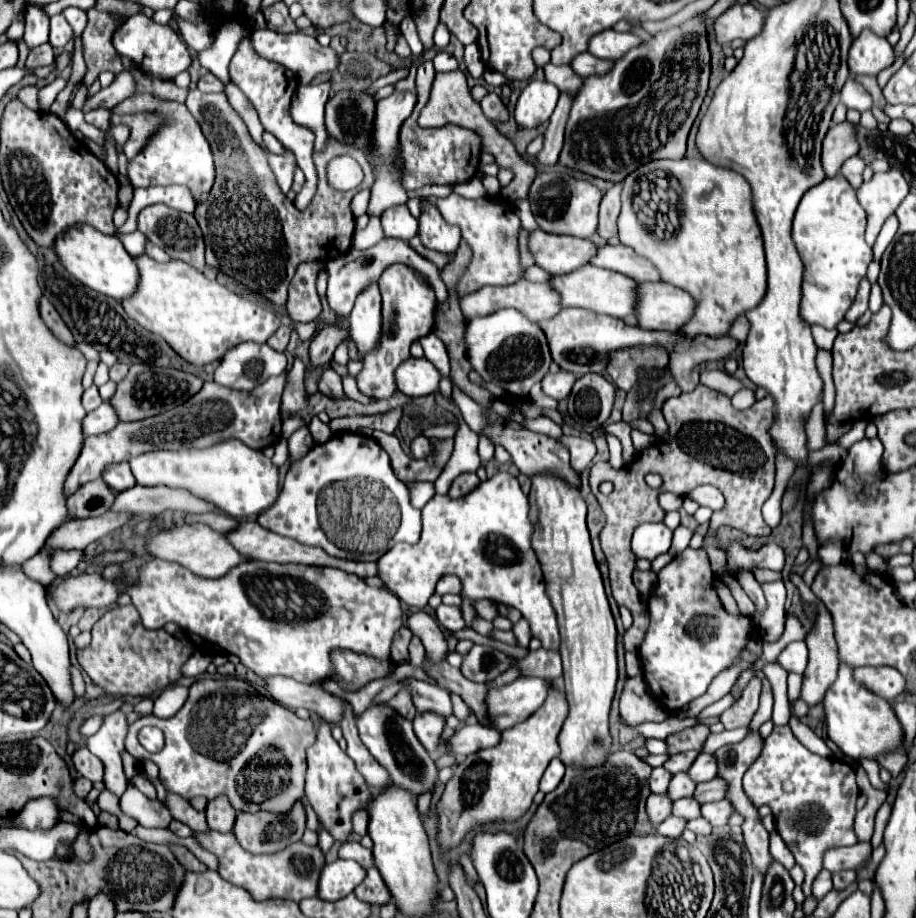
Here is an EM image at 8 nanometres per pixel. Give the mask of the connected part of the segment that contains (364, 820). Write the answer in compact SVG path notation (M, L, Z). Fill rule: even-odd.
M356 810L352 816L352 832L366 836L368 832L368 812L366 810Z

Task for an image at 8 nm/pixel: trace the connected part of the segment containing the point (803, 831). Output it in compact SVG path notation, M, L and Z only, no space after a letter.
M774 726L772 734L764 742L762 754L744 774L744 790L756 808L762 804L772 808L776 830L806 872L802 884L804 896L810 896L816 874L822 870L820 856L824 850L858 842L852 826L858 798L854 768L846 762L812 754L798 742L790 726Z

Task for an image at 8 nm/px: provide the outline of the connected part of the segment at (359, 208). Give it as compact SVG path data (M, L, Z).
M360 190L360 192L356 192L356 196L352 198L352 212L354 212L356 216L364 214L366 208L368 208L368 202L370 202L370 190Z

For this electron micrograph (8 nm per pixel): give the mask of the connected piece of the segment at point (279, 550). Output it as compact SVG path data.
M240 520L240 526L228 534L228 540L232 540L232 544L236 544L236 548L240 548L240 552L244 552L244 556L252 556L252 560L264 560L264 562L280 562L280 564L308 564L308 566L332 566L332 568L340 568L346 570L350 574L356 574L360 578L368 578L368 576L376 576L376 562L354 562L354 560L342 560L342 558L334 558L328 556L322 548L318 546L308 546L308 544L300 544L292 538L268 532L266 528L260 528L260 524L256 524L256 520Z

